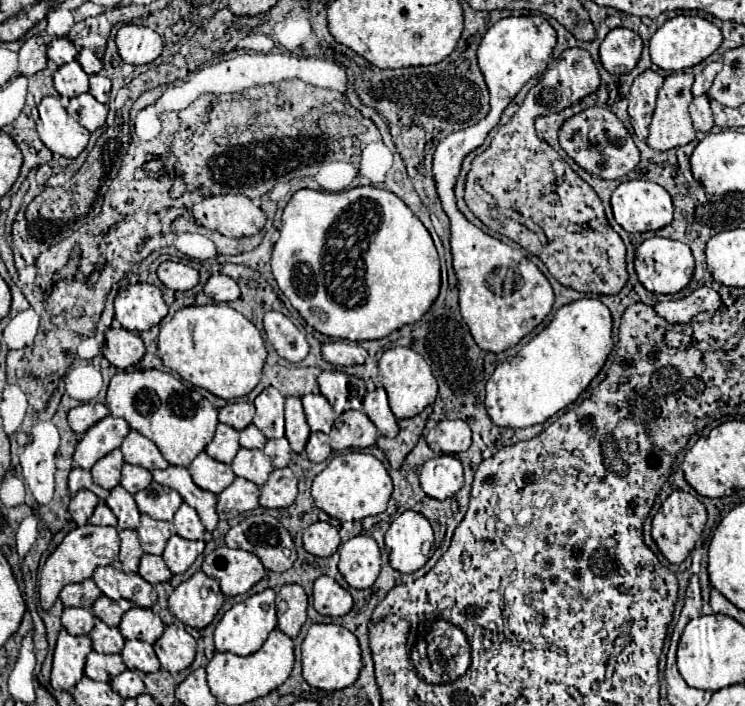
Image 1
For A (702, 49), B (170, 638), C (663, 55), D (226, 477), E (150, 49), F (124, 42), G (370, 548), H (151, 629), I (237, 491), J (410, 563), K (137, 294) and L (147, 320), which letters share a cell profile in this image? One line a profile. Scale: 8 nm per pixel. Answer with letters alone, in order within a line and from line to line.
A C
B
D
E F
G
H
I
J
K L

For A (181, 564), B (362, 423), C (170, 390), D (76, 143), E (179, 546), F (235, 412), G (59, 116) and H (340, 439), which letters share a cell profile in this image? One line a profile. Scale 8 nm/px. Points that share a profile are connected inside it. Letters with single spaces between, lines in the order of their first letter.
A E
B H
C
D G
F

